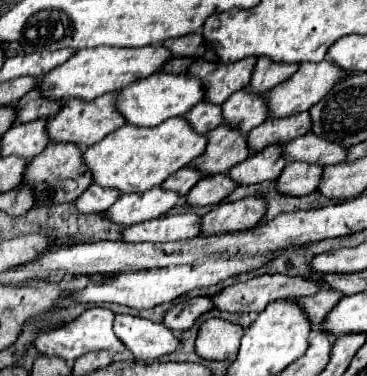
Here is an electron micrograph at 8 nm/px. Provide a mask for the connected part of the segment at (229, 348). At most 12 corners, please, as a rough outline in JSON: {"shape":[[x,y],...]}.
{"shape":[[220,318],[200,324],[196,354],[234,360],[244,328]]}

